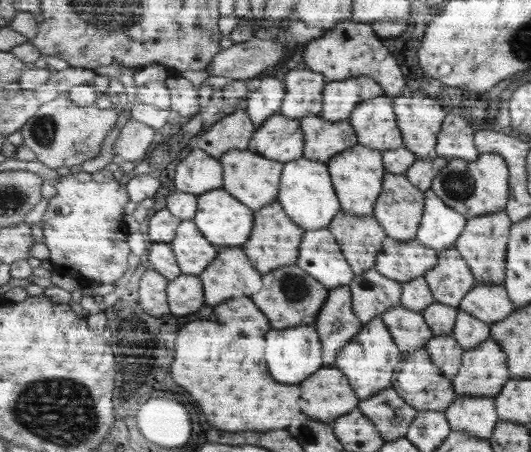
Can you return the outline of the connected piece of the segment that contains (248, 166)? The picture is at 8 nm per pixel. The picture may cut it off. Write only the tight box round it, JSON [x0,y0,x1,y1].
[219,149,283,212]

